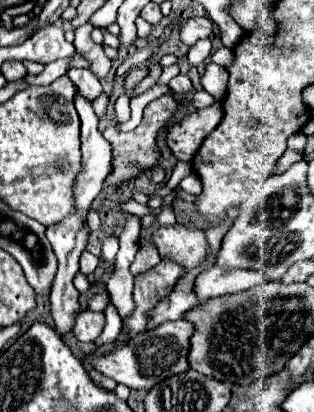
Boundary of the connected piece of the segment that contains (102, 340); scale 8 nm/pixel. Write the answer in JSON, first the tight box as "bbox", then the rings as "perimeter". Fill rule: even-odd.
{"bbox":[94,304,122,348],"perimeter":[[[110,304],[106,310],[106,326],[104,326],[104,332],[96,338],[94,346],[100,348],[100,346],[110,346],[118,340],[120,336],[120,328],[122,328],[122,322],[120,322],[120,316],[116,314],[116,308]]]}

